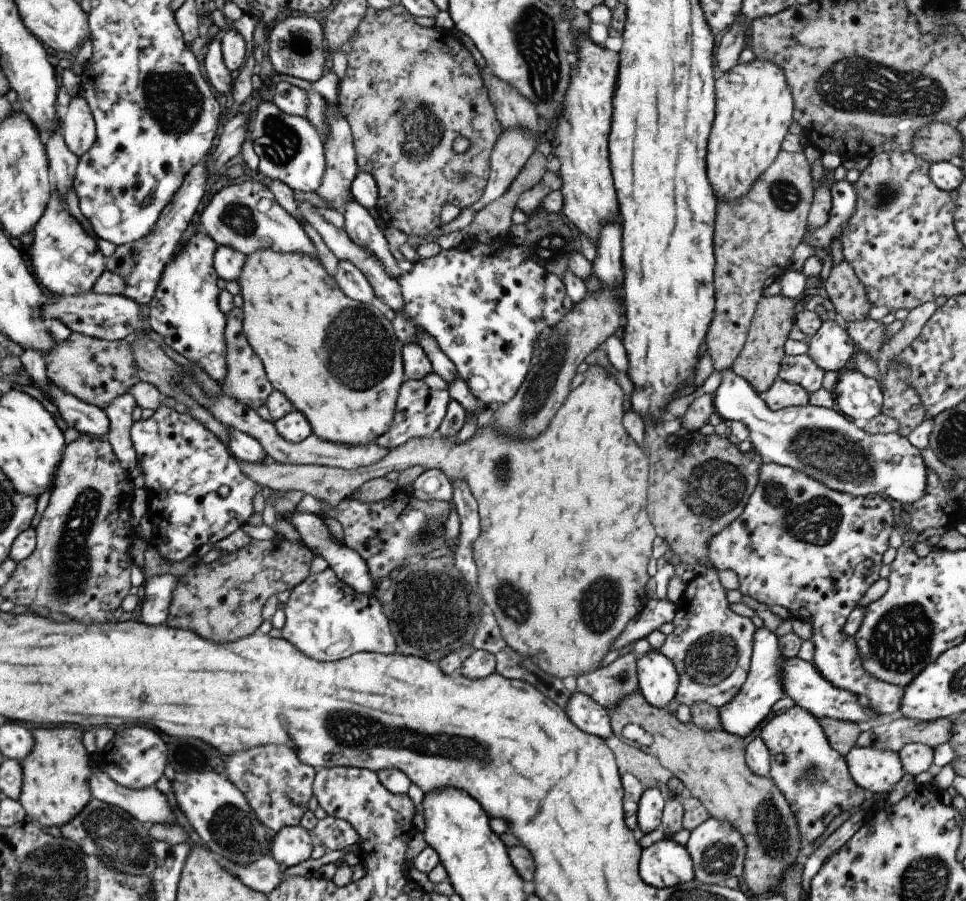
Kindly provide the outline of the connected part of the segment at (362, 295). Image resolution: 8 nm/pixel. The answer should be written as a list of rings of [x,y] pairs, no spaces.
[[[338,261],[335,281],[347,297],[358,302],[375,302],[373,288],[362,271],[352,262]]]

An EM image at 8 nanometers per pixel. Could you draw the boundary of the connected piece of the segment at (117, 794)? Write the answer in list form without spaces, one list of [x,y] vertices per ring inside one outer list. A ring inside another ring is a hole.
[[[93,764],[89,785],[94,799],[119,806],[136,820],[148,826],[177,823],[168,797],[155,786],[147,789],[129,789],[118,785],[105,772]]]

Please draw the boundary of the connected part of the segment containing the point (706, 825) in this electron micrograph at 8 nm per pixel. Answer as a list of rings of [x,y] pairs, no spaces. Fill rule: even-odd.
[[[709,816],[700,826],[691,830],[685,847],[692,857],[695,878],[698,882],[722,885],[728,878],[739,879],[743,876],[746,841],[731,822]]]

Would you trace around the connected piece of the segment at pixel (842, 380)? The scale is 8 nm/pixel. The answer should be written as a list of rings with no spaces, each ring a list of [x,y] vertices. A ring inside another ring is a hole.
[[[852,364],[841,372],[832,394],[840,412],[852,420],[870,420],[881,413],[881,386],[876,379],[864,376]]]

